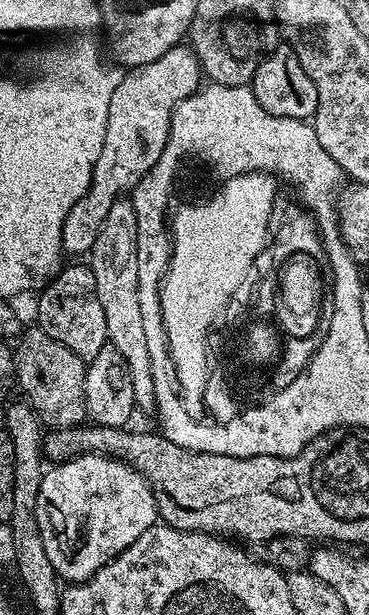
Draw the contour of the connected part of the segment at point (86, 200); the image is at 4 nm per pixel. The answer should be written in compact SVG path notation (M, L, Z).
M190 46L169 49L157 61L132 67L120 78L113 97L109 97L109 121L105 121L105 145L93 169L89 189L69 209L63 226L63 250L68 256L86 256L97 233L113 209L113 201L138 185L143 175L149 174L161 157L171 132L171 114L185 97L201 86L199 59Z

